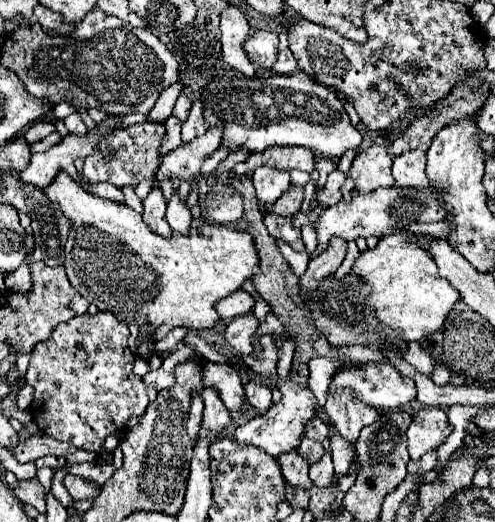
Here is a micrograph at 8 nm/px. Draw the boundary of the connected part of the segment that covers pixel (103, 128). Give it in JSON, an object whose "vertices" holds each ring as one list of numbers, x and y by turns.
{"vertices":[[106,115,106,119,100,121,100,123,96,123,96,127,90,129,86,135,82,135,82,137,80,137,80,135,74,135,74,133,66,135,60,145,54,145,54,147,50,147,50,149,44,151,44,153,34,153,32,159,30,159,30,163,28,163,28,167,22,169,22,171,18,171,16,177,18,177,22,183,34,185,36,189,44,189,48,183,52,183,52,179,56,177,56,173,60,173,60,171,70,173,70,175,78,181,78,171,74,169,74,159,80,157,80,155,94,155,94,153,98,153,98,151,100,151,100,149,98,149,98,143,100,143,104,137,116,133,116,131,120,129,122,121,124,121,124,115]]}

